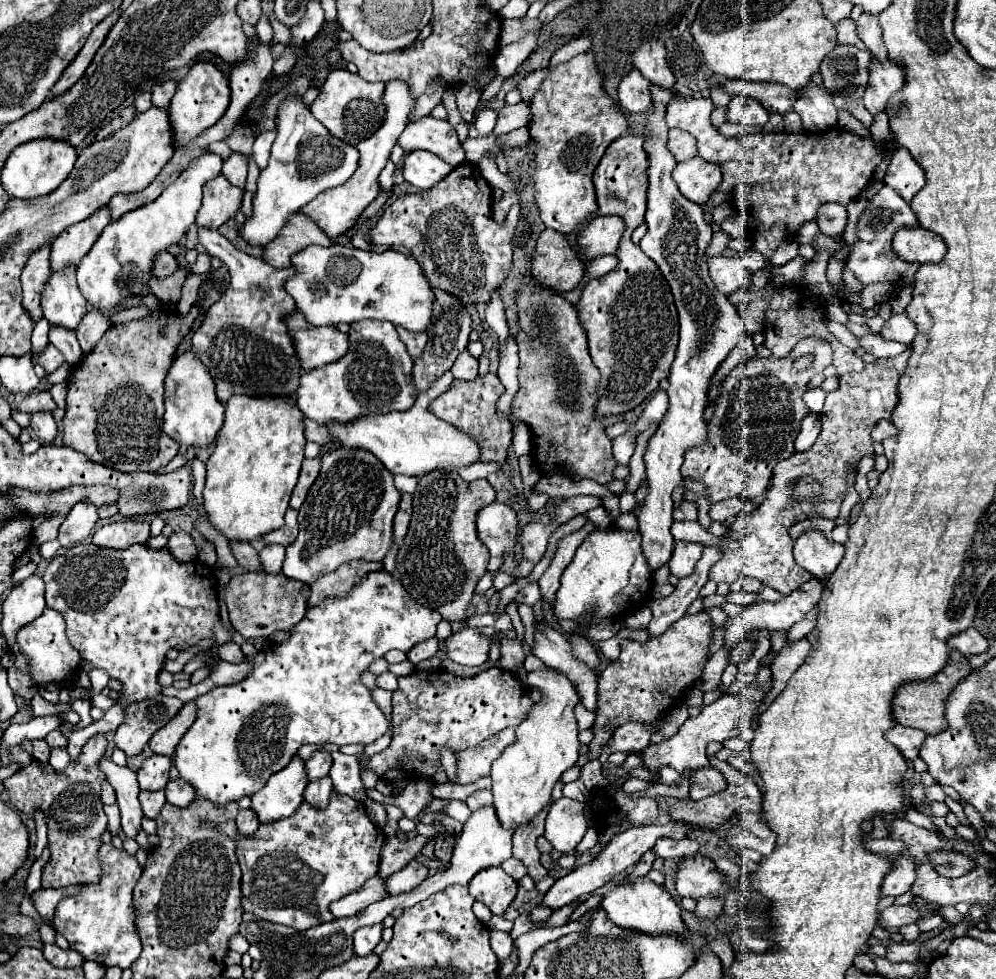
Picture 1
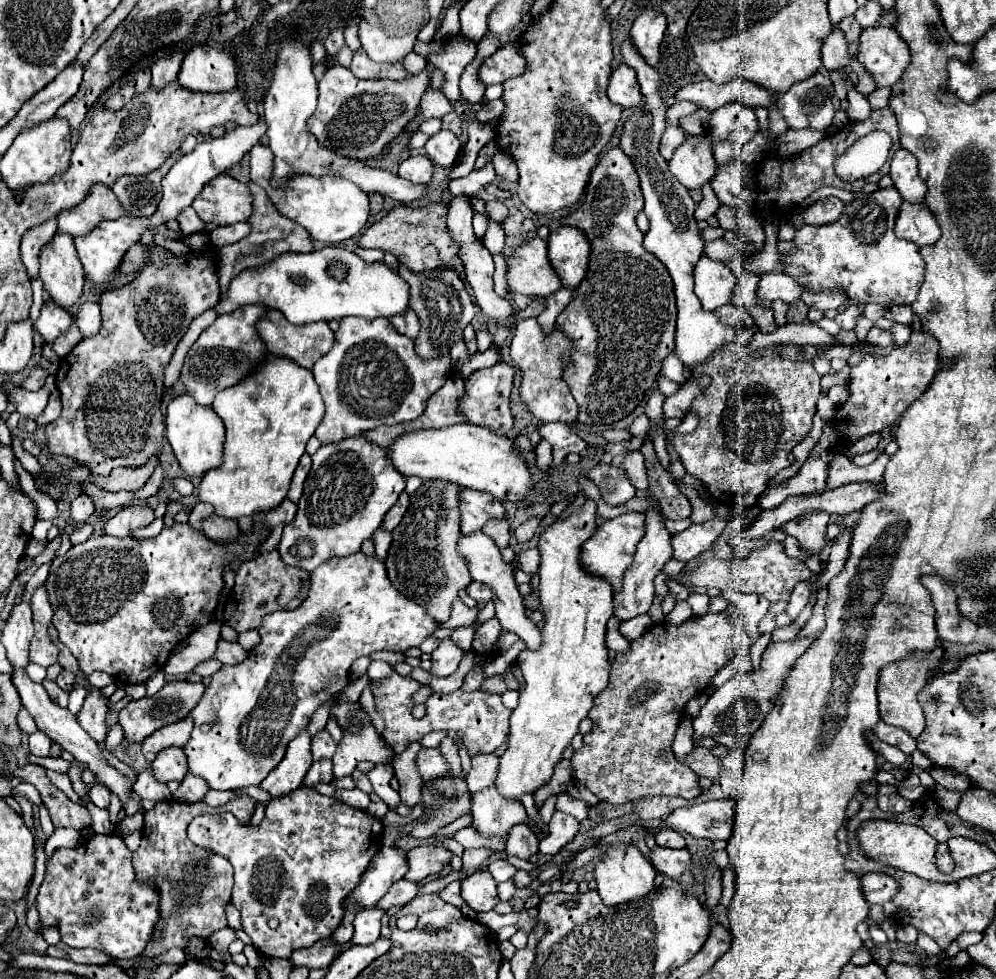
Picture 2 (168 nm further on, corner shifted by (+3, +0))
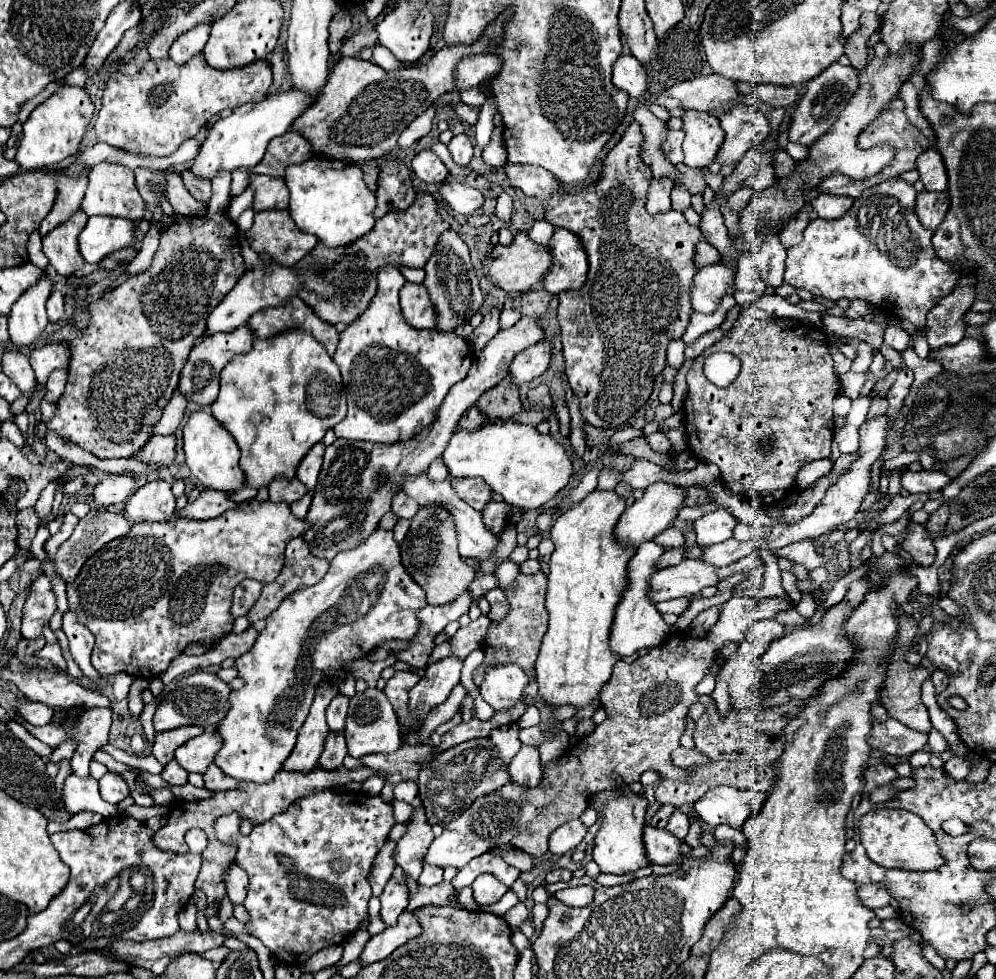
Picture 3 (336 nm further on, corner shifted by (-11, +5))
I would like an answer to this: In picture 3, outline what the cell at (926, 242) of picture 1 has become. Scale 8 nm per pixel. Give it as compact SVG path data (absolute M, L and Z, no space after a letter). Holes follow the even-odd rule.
M920 192L918 198L916 198L916 214L922 222L922 226L930 228L930 230L936 230L946 212L948 212L948 206L950 206L950 198L946 192Z

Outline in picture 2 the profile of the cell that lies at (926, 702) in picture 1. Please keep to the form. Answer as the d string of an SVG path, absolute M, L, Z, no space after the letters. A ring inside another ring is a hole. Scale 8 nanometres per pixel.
M936 647L932 653L912 653L906 659L896 661L894 665L886 665L880 671L878 683L878 703L880 703L880 717L884 723L894 725L910 733L914 739L924 731L924 711L918 703L918 693L928 685L928 657L944 657L944 647Z

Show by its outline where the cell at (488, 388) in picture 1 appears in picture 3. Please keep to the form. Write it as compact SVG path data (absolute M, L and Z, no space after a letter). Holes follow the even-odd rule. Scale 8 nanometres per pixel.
M540 340L538 344L518 354L518 358L514 358L514 362L510 364L510 374L514 384L522 386L532 378L542 376L550 364L550 356L552 356L552 344L548 340Z

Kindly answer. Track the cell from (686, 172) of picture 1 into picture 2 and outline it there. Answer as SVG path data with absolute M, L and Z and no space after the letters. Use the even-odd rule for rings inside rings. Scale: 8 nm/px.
M706 135L686 139L684 145L674 151L668 167L686 189L702 189L716 175L718 169L712 157L710 139Z

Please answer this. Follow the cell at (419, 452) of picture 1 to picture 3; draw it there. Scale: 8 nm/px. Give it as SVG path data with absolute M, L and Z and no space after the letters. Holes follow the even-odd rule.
M512 420L486 424L474 432L456 432L450 438L442 458L450 476L480 476L492 490L502 494L502 498L518 510L542 508L568 484L574 474L568 454L556 438L540 434L534 426Z

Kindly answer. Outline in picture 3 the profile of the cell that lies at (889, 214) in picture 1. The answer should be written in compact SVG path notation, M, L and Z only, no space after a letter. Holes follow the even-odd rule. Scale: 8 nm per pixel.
M894 178L894 180L886 180L886 182L866 190L860 198L854 200L854 206L844 216L840 216L836 220L822 220L822 218L812 220L808 224L808 228L804 230L802 244L788 250L784 280L786 280L786 284L790 284L794 288L804 288L804 290L808 290L816 296L824 296L828 300L840 300L840 298L856 300L856 298L860 298L860 300L866 300L868 304L876 306L882 314L908 320L918 330L918 338L914 340L916 354L920 358L928 358L930 346L926 344L926 338L924 338L926 314L930 312L930 308L936 306L936 302L942 296L946 296L946 294L950 294L950 290L954 290L954 286L960 278L960 266L936 256L934 246L932 246L934 230L924 228L918 222L918 216L914 212L916 194L918 192L914 190L912 184L908 184L900 178ZM880 284L886 294L886 304L880 302Z

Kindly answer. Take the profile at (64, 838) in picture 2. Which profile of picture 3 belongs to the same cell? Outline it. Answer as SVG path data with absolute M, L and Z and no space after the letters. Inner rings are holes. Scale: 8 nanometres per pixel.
M74 774L68 776L64 782L64 800L70 814L90 810L107 811L107 819L118 815L116 806L101 798L98 782L92 776L88 778L78 778Z

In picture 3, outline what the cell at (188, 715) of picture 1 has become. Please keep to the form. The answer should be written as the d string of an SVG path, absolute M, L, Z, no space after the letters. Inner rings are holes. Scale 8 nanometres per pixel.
M182 726L182 730L168 730L156 732L156 742L152 746L152 754L160 764L168 764L174 758L174 750L186 744L190 738L202 734L204 730L198 726Z

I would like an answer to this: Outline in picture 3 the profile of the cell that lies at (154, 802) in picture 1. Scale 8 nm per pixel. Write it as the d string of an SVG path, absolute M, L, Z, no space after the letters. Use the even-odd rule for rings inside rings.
M170 760L170 762L164 766L162 778L164 778L168 784L182 786L182 784L188 782L188 772L186 772L186 770L176 762L176 760Z

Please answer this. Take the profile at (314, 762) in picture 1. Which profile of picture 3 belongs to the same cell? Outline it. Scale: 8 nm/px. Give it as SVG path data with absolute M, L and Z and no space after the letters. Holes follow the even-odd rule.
M336 694L334 700L330 702L330 706L326 710L326 718L328 718L328 726L330 726L332 732L342 732L344 730L348 702L350 702L350 698L344 696L344 694Z

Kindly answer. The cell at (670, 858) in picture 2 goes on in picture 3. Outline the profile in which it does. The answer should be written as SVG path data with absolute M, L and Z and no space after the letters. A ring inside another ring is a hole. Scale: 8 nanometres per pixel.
M646 824L642 840L644 840L646 858L652 864L670 864L680 858L680 840L674 838L668 830Z

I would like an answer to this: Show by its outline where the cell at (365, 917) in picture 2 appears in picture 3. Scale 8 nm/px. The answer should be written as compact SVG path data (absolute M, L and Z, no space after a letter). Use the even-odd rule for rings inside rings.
M390 878L380 894L380 902L382 902L382 910L380 910L380 916L384 920L386 926L392 926L398 916L406 910L408 906L408 900L410 900L410 890L408 886L404 886L402 882Z

